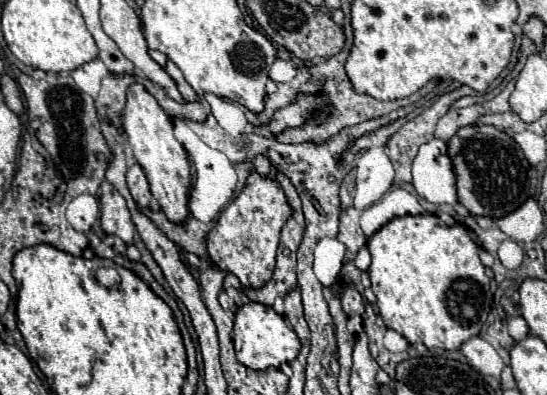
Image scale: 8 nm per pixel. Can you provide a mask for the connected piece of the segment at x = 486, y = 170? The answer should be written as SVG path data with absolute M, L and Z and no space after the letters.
M464 126L448 142L458 178L458 200L474 216L504 216L530 198L530 164L522 148L494 126Z

